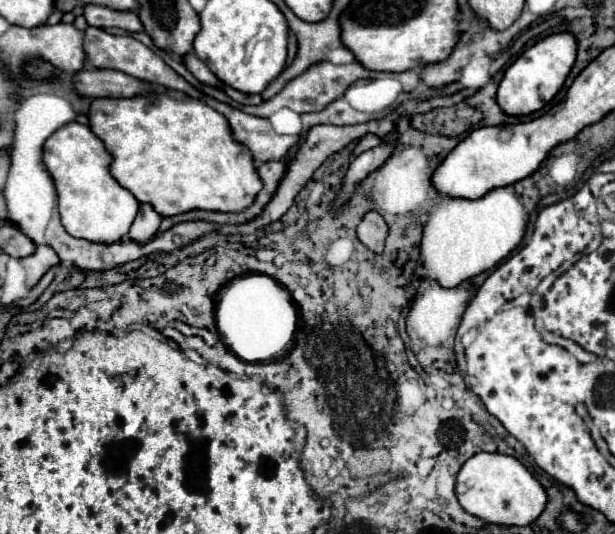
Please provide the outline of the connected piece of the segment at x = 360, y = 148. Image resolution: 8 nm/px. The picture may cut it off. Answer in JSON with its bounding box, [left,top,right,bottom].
[355,136,381,154]

